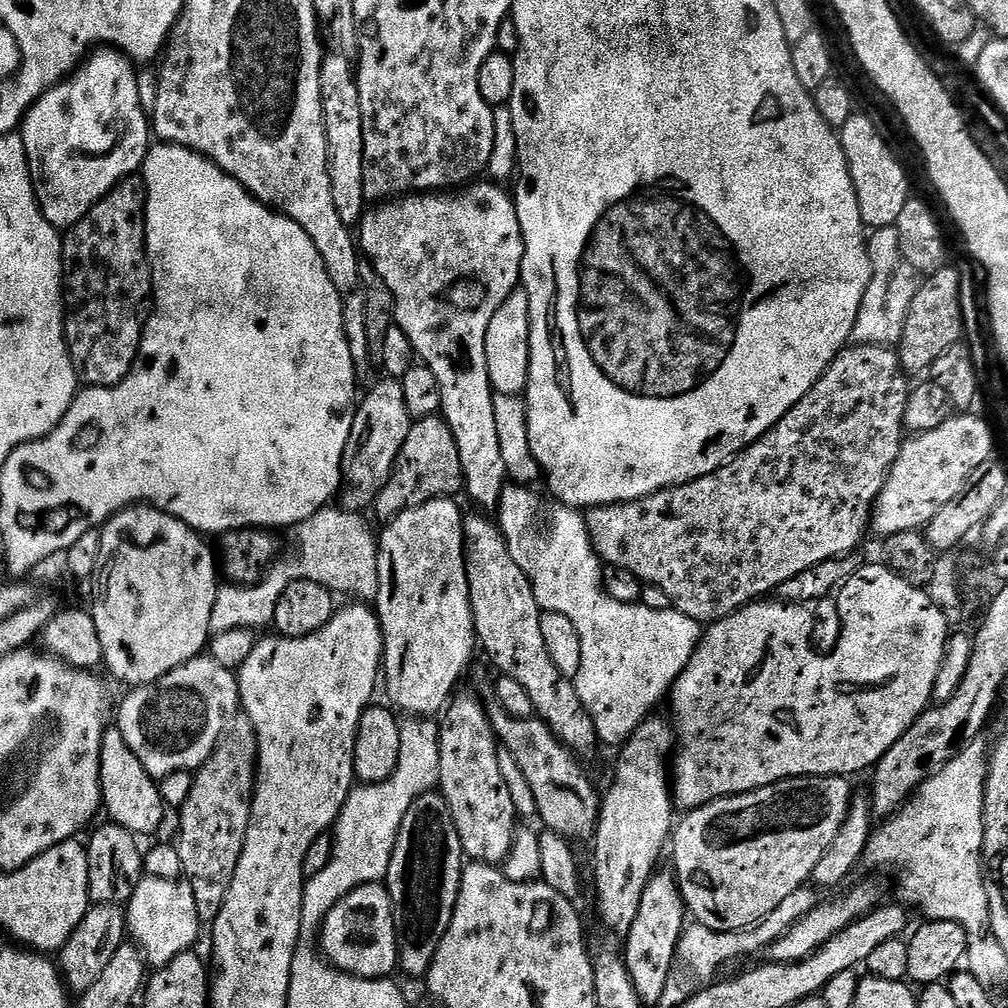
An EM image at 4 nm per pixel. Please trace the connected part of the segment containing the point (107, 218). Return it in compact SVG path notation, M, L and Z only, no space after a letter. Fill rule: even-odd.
M143 175L127 176L111 188L107 194L84 215L72 228L67 229L64 241L64 337L68 343L68 353L76 371L76 379L89 388L113 388L128 375L140 353L140 343L144 337L144 326L148 323L150 305L154 300L152 286L152 263L148 261L148 233L144 231L144 210L148 206L148 188L144 185Z

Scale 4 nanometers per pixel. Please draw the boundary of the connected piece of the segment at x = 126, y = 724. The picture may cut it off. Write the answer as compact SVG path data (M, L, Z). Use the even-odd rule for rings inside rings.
M208 654L187 660L153 684L142 684L133 687L129 692L132 693L118 704L118 727L130 750L138 754L138 762L142 762L142 766L154 778L169 776L175 772L199 770L210 758L216 743L223 738L224 731L228 729L241 707L237 673L226 666L218 666L218 662L214 662Z

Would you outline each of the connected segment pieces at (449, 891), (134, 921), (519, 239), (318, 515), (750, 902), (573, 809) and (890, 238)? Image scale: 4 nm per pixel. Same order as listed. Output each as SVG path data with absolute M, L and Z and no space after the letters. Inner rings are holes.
M438 790L423 792L402 818L400 833L392 851L386 887L392 899L392 913L396 919L396 941L400 958L399 971L408 976L427 977L434 954L450 922L460 893L460 879L466 867L466 857L450 806Z
M149 876L141 880L140 885L136 887L131 900L126 905L126 911L131 939L138 945L144 954L145 961L153 969L164 968L171 960L178 958L178 954L189 951L195 945L192 943L200 936L202 921L198 914L198 906L194 902L194 890L187 879L167 880L166 878Z
M472 182L459 190L441 190L437 193L425 192L423 194L409 194L399 198L393 198L379 206L372 206L365 211L363 220L358 225L358 244L366 257L367 263L373 264L386 286L390 286L390 294L396 303L394 313L395 323L402 329L413 346L415 355L431 370L434 378L438 378L438 386L442 390L442 418L450 426L454 434L454 442L458 442L458 458L462 458L462 470L464 471L463 491L476 504L484 508L495 509L500 503L500 495L508 480L506 462L502 462L502 446L498 446L498 425L494 422L494 395L492 383L486 370L486 330L490 330L490 318L498 314L498 306L510 298L510 294L521 283L520 267L524 261L524 235L518 222L516 202L511 195L503 192L501 185L496 182Z
M342 506L319 508L310 518L295 525L296 549L290 556L281 555L265 572L257 584L241 586L228 584L216 589L214 614L210 614L210 626L213 633L226 630L250 628L261 630L273 623L276 607L286 590L299 580L309 580L320 584L333 594L341 592L360 602L375 601L380 589L378 578L378 536L363 519L361 513L348 512Z
M792 776L788 780L780 780L776 784L771 784L765 788L756 788L752 792L742 792L739 796L721 796L719 800L711 800L700 808L691 809L684 821L681 819L675 825L670 837L670 852L672 848L672 860L676 863L674 875L680 886L680 893L684 899L684 907L690 913L691 919L698 924L704 924L712 931L718 932L740 932L747 928L754 928L760 921L766 919L774 910L778 910L778 905L794 890L804 888L809 883L804 877L804 872L812 872L818 862L822 862L822 854L838 838L838 830L842 830L842 822L846 822L848 808L852 805L854 789L848 785L849 781L843 776Z
M496 702L489 703L487 710L497 741L514 754L514 762L522 766L522 774L526 774L526 782L530 782L530 790L534 790L536 816L544 823L543 827L572 842L583 836L591 837L600 818L602 796L599 791L596 793L591 778L584 773L580 765L583 763L560 742L543 720L516 720Z
M894 226L875 229L867 237L867 242L872 277L870 286L866 286L862 306L854 322L851 343L896 346L902 338L902 330L906 326L906 314L910 310L910 302L914 302L914 294L918 294L922 276L914 270L914 266L910 266L910 262L906 262L900 245L900 235Z

